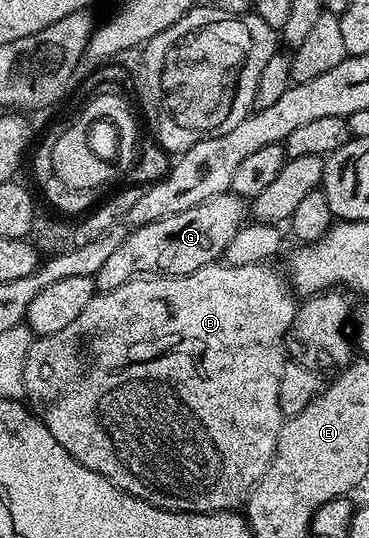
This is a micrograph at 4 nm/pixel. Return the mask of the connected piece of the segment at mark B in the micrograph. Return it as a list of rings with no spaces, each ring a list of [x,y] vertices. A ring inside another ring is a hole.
[[[260,262],[244,264],[243,266],[215,264],[200,268],[191,274],[133,278],[124,284],[120,284],[120,288],[95,293],[93,300],[88,304],[88,308],[84,308],[84,312],[80,312],[80,316],[76,316],[76,320],[72,320],[72,324],[68,324],[68,328],[60,328],[60,332],[52,332],[52,336],[35,337],[34,342],[30,345],[30,351],[24,364],[25,401],[28,403],[29,409],[38,415],[38,419],[48,428],[48,432],[52,432],[52,436],[56,436],[56,440],[60,440],[60,444],[65,450],[80,464],[84,464],[84,468],[92,468],[96,472],[100,472],[100,476],[112,480],[112,484],[116,484],[116,488],[120,488],[148,504],[159,506],[165,510],[186,510],[190,514],[211,514],[221,510],[237,511],[250,497],[251,490],[264,476],[264,472],[268,472],[268,464],[272,464],[272,456],[276,452],[276,440],[280,436],[280,428],[284,421],[280,412],[280,372],[284,372],[284,364],[288,361],[286,335],[290,332],[290,325],[294,319],[294,313],[298,310],[299,303],[296,301],[296,295],[289,281],[283,275],[281,278],[272,267],[273,265]]]

